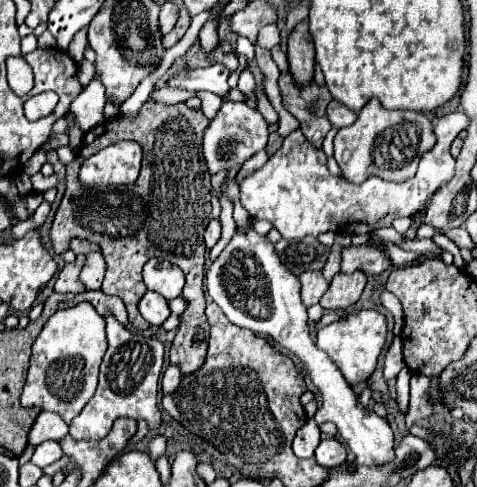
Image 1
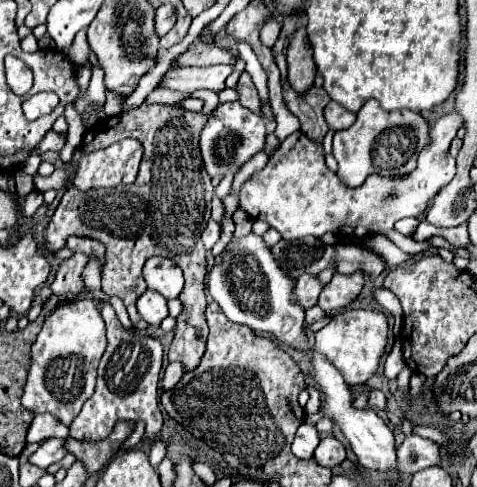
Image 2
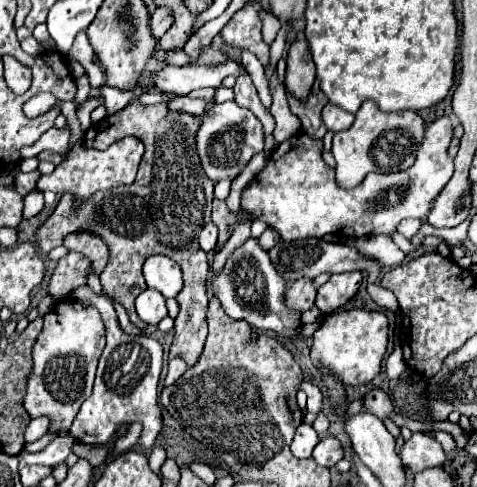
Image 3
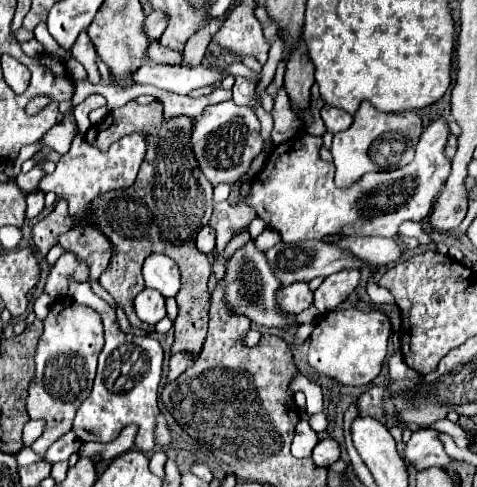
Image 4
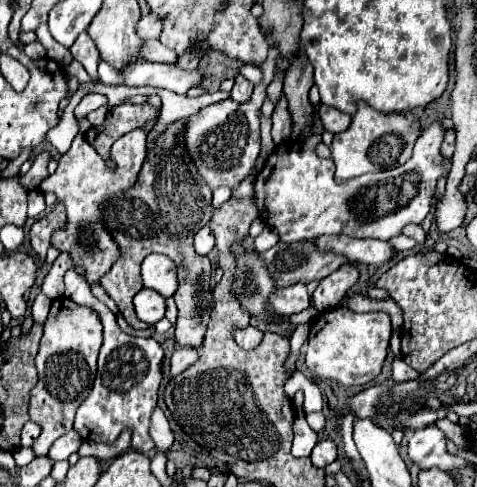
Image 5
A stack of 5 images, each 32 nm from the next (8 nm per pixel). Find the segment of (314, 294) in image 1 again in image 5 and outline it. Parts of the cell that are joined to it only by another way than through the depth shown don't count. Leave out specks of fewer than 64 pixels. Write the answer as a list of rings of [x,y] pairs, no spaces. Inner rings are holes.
[[[292,284],[286,288],[278,288],[272,294],[272,310],[280,316],[292,316],[310,306],[312,298],[306,290],[306,284]]]

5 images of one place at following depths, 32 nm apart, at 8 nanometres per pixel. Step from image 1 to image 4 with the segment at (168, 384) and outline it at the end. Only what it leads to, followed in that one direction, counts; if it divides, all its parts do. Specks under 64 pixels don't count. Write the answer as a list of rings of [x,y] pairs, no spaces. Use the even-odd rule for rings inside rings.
[[[176,354],[170,358],[170,372],[168,372],[168,382],[174,382],[190,364],[190,358],[184,354]]]

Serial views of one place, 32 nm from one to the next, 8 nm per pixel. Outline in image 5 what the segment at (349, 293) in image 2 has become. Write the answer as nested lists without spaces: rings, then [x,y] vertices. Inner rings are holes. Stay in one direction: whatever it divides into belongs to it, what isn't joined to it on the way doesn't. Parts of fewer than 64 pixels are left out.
[[[344,266],[340,270],[336,270],[328,278],[320,280],[320,286],[312,294],[312,298],[314,298],[312,304],[320,312],[334,310],[344,300],[344,296],[352,290],[352,286],[358,282],[358,278],[360,278],[360,272],[356,266]]]

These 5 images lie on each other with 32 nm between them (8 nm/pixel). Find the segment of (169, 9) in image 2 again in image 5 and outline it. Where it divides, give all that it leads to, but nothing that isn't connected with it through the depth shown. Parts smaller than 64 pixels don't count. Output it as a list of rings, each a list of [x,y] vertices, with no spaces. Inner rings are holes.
[[[148,14],[140,20],[140,26],[138,26],[138,34],[144,38],[144,40],[150,40],[150,38],[158,38],[162,32],[162,20],[158,14]]]

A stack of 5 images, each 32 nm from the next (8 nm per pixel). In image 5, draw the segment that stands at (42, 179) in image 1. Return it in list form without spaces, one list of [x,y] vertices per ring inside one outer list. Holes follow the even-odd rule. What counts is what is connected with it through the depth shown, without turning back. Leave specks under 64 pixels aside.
[[[148,124],[144,130],[136,130],[136,132],[128,132],[124,134],[122,138],[118,138],[112,148],[110,148],[110,160],[116,164],[116,168],[108,168],[106,160],[84,140],[82,134],[78,134],[72,142],[72,148],[60,158],[58,162],[58,168],[54,174],[46,176],[42,182],[40,182],[40,190],[44,192],[54,192],[58,196],[60,202],[66,204],[66,210],[68,210],[68,224],[64,226],[64,230],[58,230],[54,232],[52,236],[52,242],[58,250],[62,252],[68,252],[72,256],[72,260],[78,264],[78,266],[84,266],[86,268],[86,282],[88,284],[94,284],[94,282],[100,282],[100,278],[108,272],[108,268],[114,264],[116,256],[120,254],[118,248],[116,248],[116,242],[112,240],[112,236],[108,236],[108,232],[104,230],[102,226],[102,202],[112,194],[112,192],[122,192],[124,188],[130,188],[136,178],[138,178],[138,172],[140,172],[140,166],[146,158],[146,136],[148,136],[148,128],[152,124]]]

